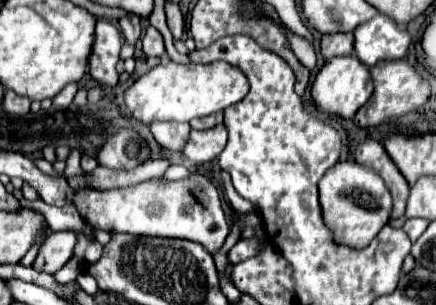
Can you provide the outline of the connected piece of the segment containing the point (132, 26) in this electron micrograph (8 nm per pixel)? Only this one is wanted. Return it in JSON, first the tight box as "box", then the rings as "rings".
{"box":[120,16,142,44],"rings":[[[130,16],[130,18],[120,20],[120,28],[122,28],[122,34],[124,34],[126,42],[130,42],[130,44],[136,44],[136,40],[142,34],[142,26],[140,26],[140,18],[138,16]]]}

